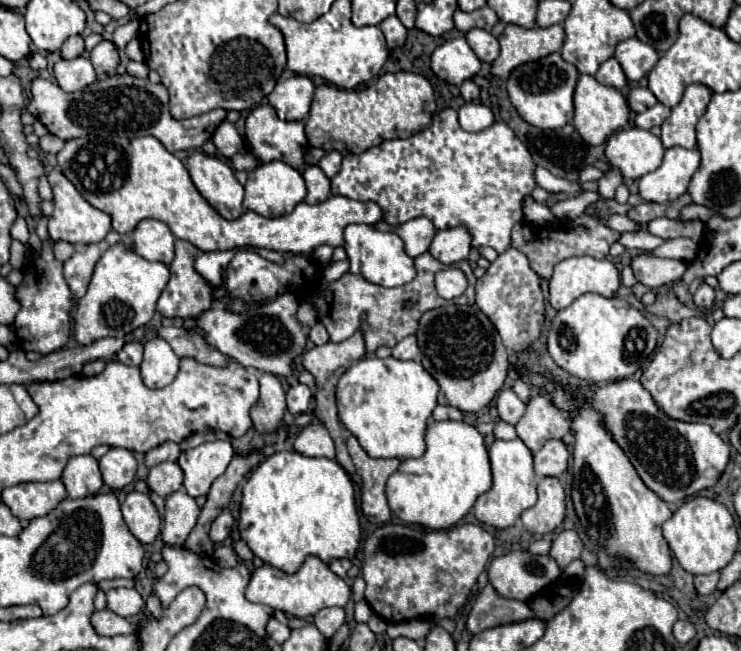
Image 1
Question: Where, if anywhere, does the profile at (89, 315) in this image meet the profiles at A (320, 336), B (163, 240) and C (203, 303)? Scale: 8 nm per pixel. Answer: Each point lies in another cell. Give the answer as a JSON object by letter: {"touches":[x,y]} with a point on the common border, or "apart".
{"A":"apart","B":{"touches":[143,257]},"C":{"touches":[164,288]}}

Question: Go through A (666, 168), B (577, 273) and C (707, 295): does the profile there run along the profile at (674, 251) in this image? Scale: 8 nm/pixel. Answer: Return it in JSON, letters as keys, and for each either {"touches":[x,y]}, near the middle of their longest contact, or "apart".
{"A":"apart","B":"apart","C":"apart"}

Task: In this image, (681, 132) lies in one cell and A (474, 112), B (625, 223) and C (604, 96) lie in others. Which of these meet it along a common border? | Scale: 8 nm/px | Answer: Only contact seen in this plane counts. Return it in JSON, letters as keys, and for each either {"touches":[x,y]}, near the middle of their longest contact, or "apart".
{"A":"apart","B":"apart","C":"apart"}

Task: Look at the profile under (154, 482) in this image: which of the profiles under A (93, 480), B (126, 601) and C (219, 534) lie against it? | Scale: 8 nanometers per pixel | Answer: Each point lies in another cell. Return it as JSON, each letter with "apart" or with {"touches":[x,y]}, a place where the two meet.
{"A":"apart","B":"apart","C":"apart"}

